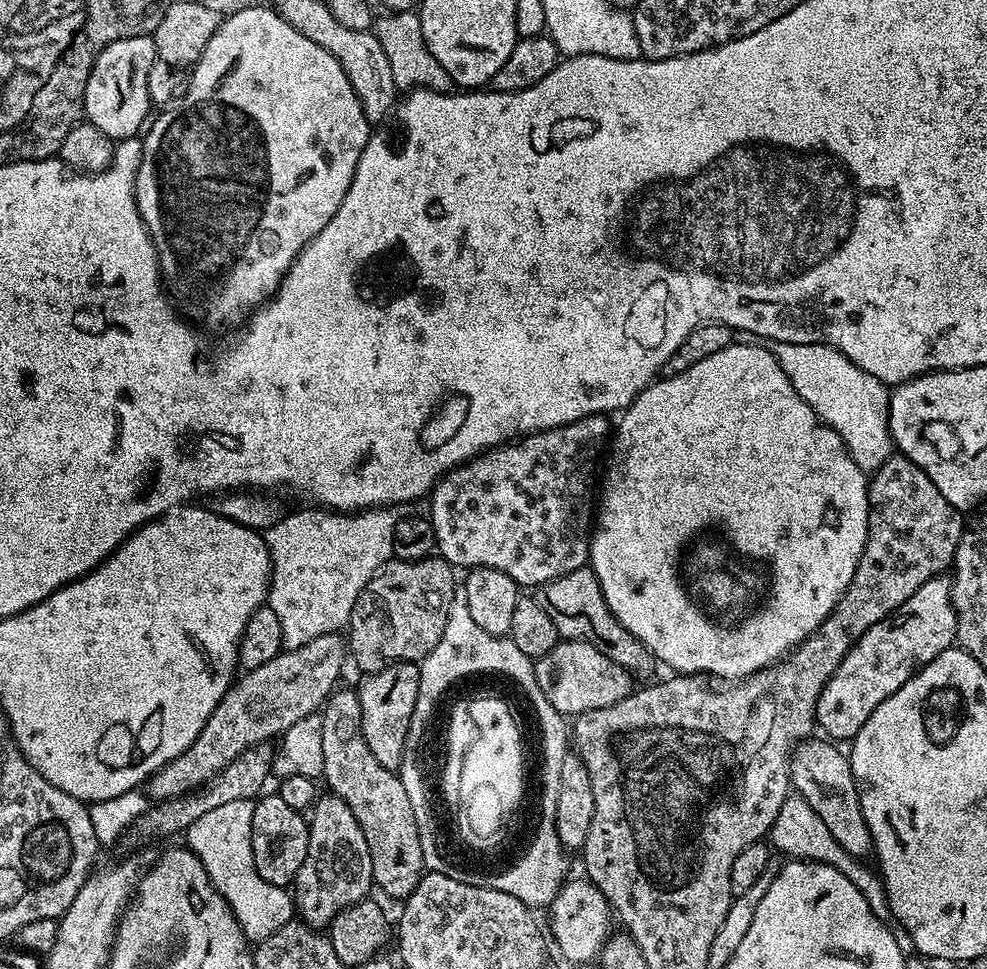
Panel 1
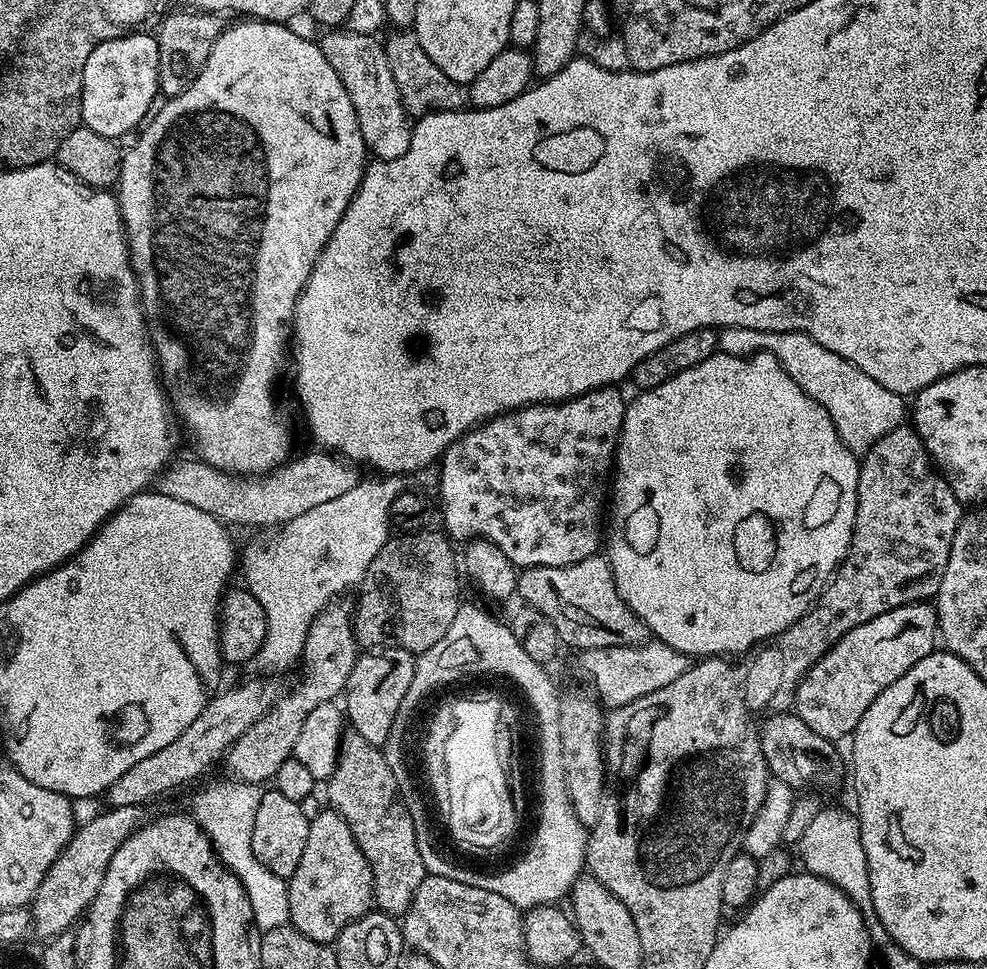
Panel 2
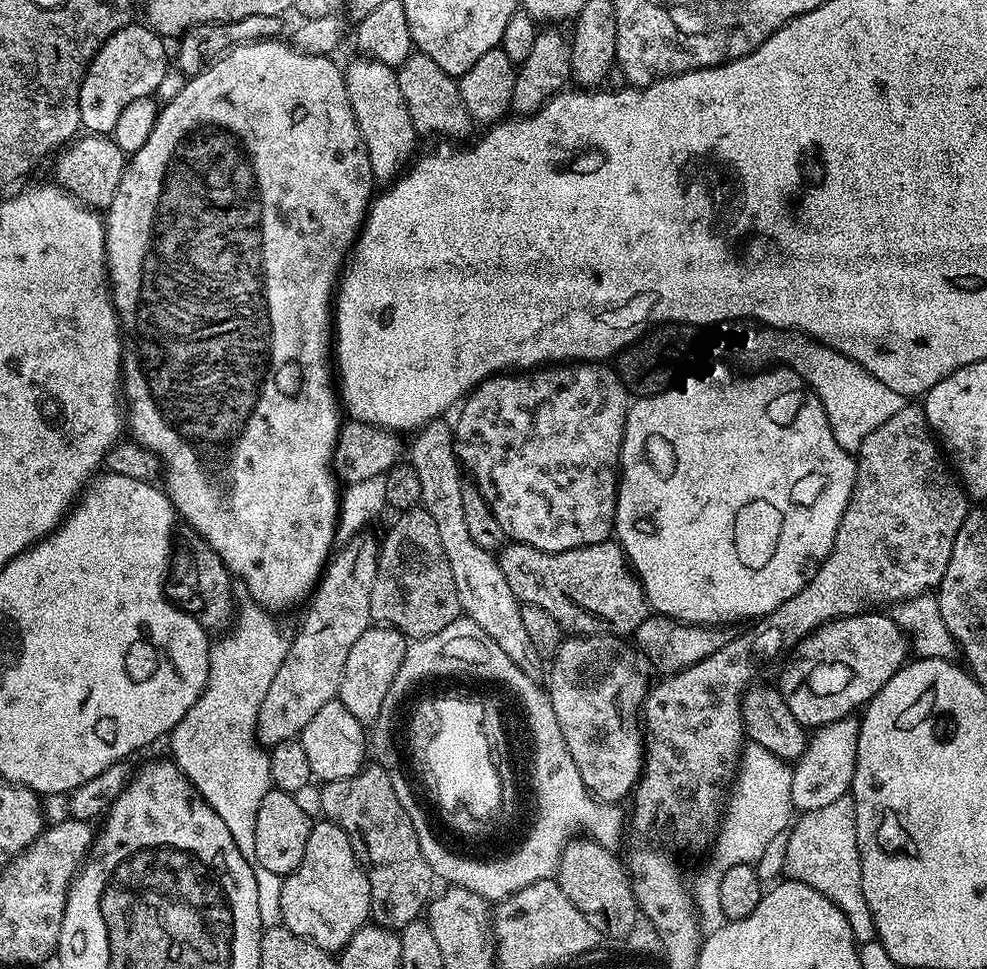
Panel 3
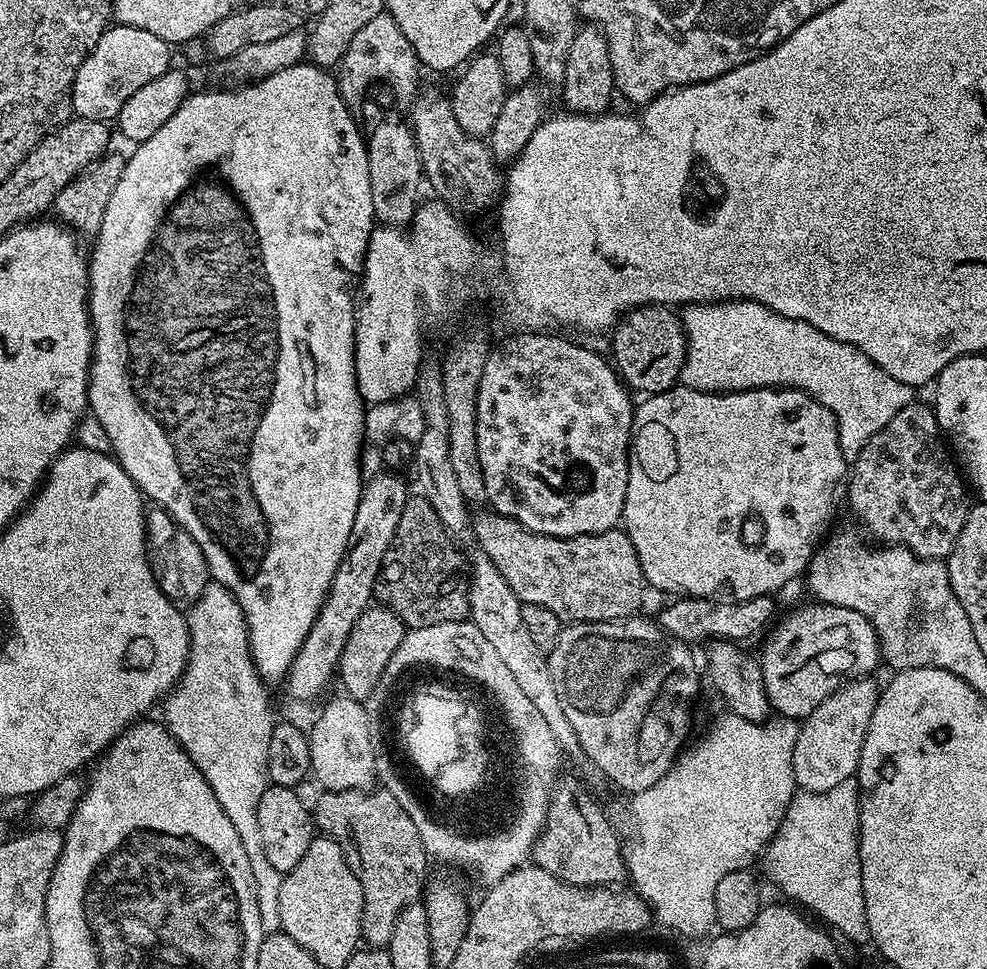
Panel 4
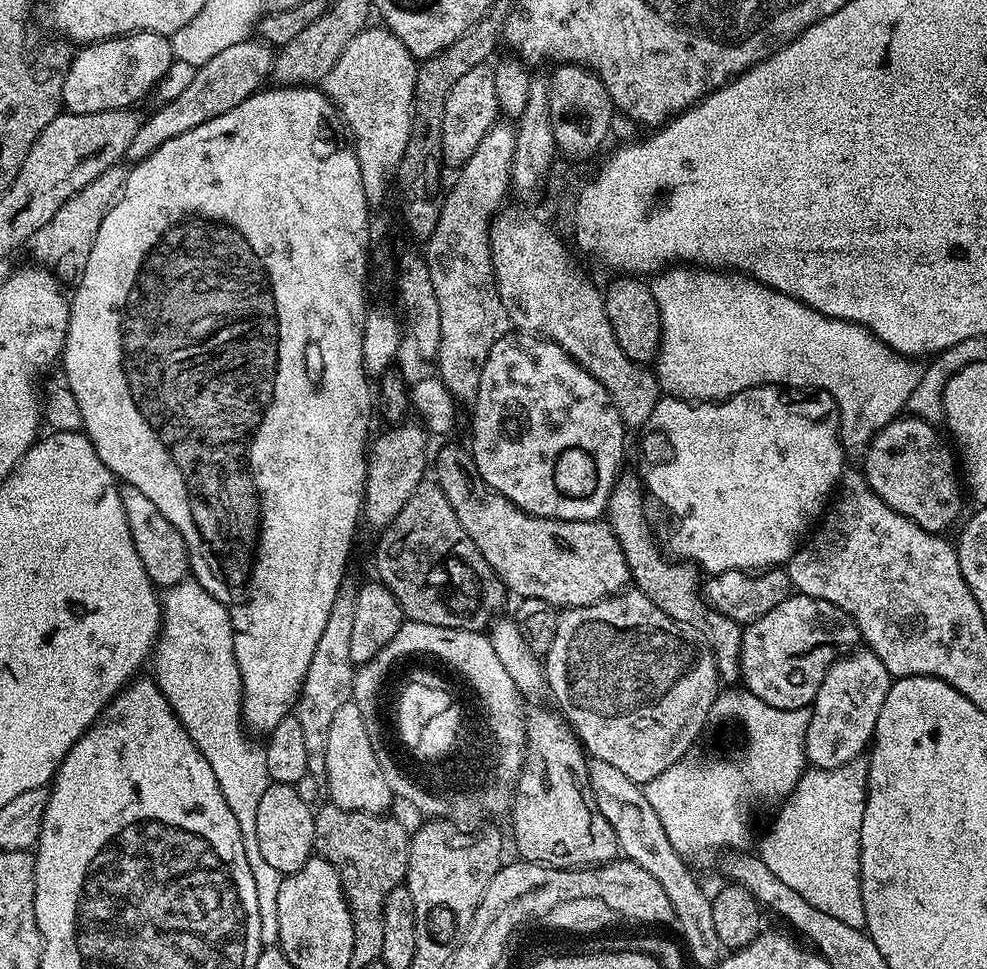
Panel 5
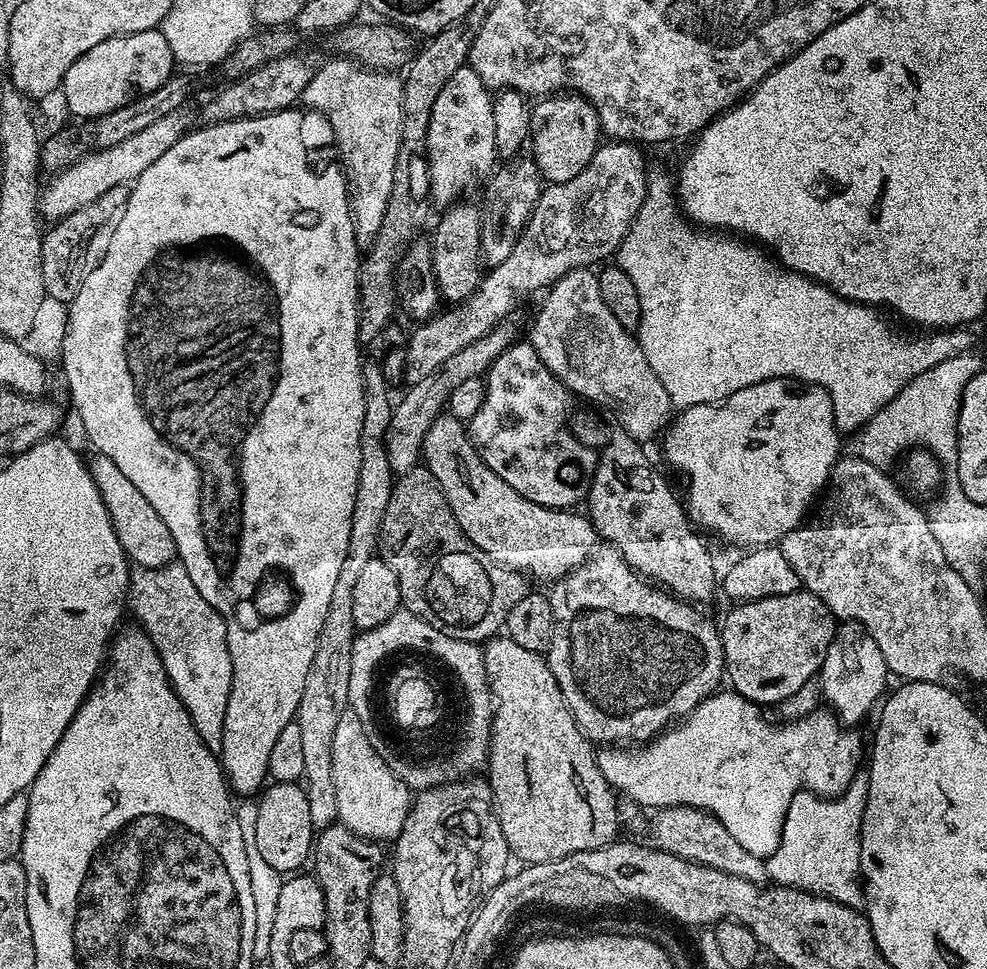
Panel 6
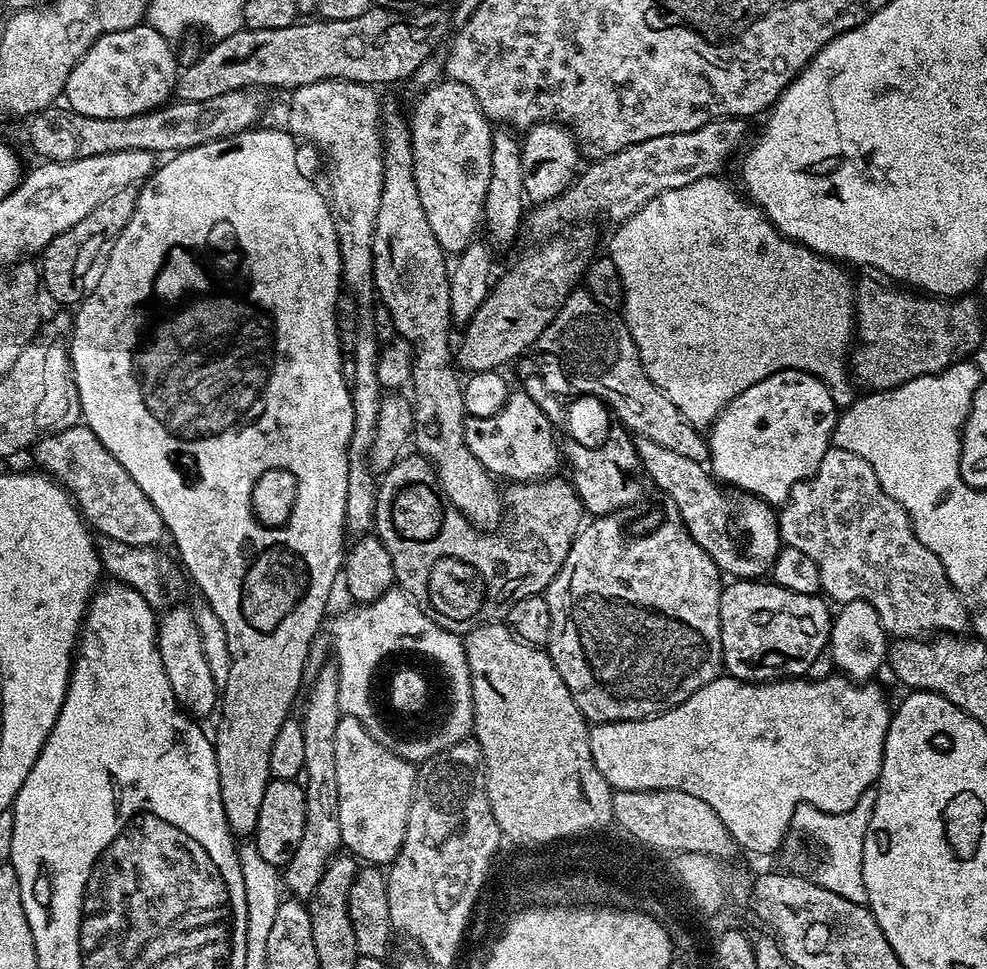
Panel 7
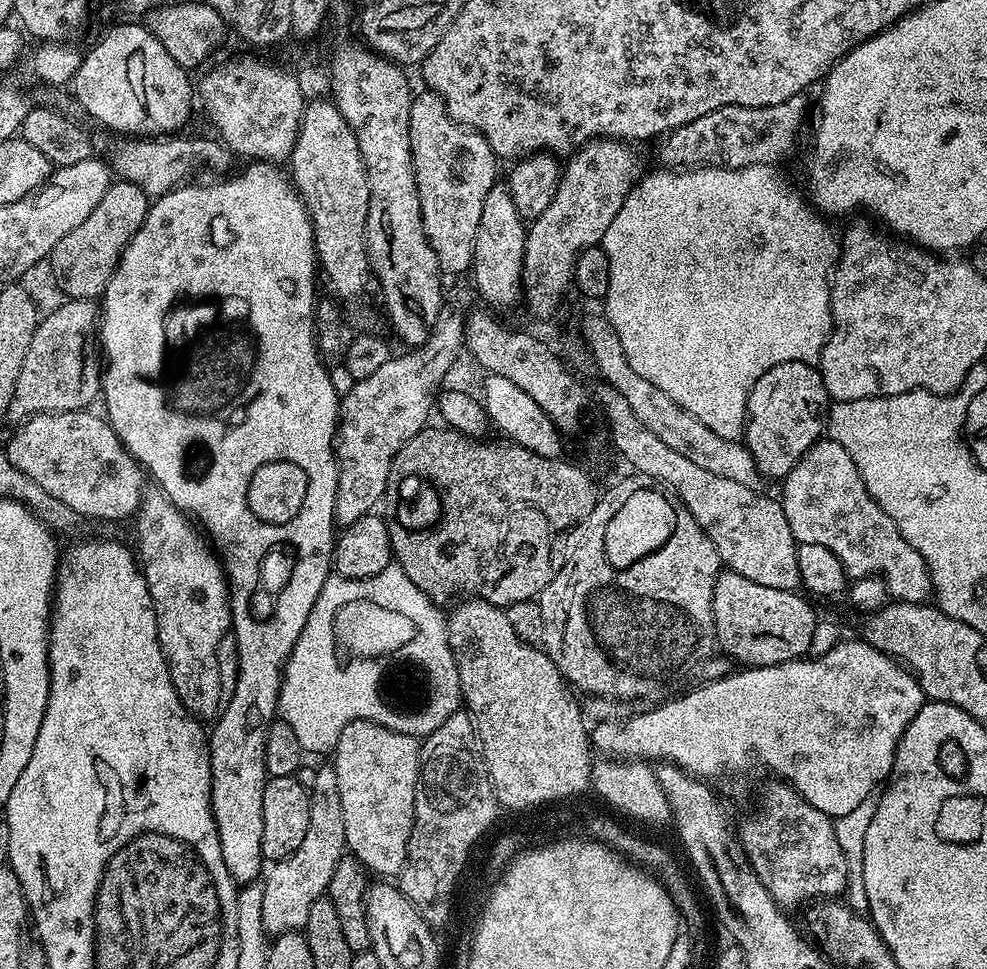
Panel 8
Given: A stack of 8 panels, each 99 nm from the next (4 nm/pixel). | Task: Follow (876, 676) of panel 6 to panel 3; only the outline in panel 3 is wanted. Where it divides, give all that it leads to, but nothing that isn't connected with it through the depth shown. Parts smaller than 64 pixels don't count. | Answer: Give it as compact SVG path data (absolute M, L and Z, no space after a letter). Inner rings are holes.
M844 717L824 724L809 737L803 754L792 766L791 802L799 813L822 809L849 793L857 766L857 740L860 724L857 717Z

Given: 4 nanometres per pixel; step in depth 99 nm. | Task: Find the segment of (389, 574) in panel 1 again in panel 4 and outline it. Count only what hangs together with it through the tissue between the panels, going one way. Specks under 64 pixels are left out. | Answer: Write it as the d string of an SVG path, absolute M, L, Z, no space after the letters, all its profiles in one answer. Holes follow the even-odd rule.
M418 494L413 495L406 502L406 510L402 510L398 530L394 530L394 542L390 542L390 550L386 550L380 573L376 576L375 599L383 607L390 609L408 630L434 626L442 622L468 620L470 613L468 611L466 556L459 551L463 552L442 526L438 514L434 514L430 502L426 502Z

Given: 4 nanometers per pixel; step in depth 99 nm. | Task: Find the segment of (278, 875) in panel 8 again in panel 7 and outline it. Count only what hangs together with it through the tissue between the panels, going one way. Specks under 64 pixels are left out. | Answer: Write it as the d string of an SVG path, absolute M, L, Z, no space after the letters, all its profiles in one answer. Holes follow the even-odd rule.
M328 670L316 680L308 701L304 704L304 716L302 715L302 735L304 749L306 749L306 762L304 763L303 779L308 779L308 784L303 785L306 794L306 830L302 830L302 842L298 842L298 850L294 850L294 858L285 864L282 869L282 884L288 888L293 897L311 898L318 882L322 878L324 868L329 860L341 851L340 831L338 830L338 777L334 766L334 733L338 731L338 722L342 713L340 711L340 683L335 671Z

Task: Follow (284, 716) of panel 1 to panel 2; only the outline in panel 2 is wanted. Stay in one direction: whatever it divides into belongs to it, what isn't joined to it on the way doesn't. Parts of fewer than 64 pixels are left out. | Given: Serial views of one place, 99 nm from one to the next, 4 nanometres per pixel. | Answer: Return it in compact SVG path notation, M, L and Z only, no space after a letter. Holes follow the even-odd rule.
M271 679L248 680L241 688L228 688L217 691L216 695L209 700L202 714L170 742L170 746L162 746L158 754L150 754L150 758L142 758L142 762L137 762L135 766L130 766L118 782L114 782L106 793L106 804L109 809L118 806L134 806L135 808L147 805L147 800L156 800L159 796L164 796L167 792L172 792L175 788L180 788L183 784L188 784L191 780L199 778L200 774L216 759L223 757L258 718L265 716L273 704L276 703L278 689L271 684Z

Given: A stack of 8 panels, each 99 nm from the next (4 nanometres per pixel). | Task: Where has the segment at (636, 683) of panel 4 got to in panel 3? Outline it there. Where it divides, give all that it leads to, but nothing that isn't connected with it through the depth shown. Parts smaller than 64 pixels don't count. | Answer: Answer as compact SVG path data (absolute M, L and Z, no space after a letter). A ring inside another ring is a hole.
M569 635L561 639L556 655L550 661L552 669L548 672L546 687L548 697L554 706L554 715L558 717L558 726L562 726L562 738L566 738L566 750L570 750L570 758L574 758L574 766L578 766L578 774L582 774L582 782L588 787L589 792L601 802L620 802L635 789L640 780L640 774L644 771L644 741L642 739L642 720L638 713L641 711L644 698L650 691L650 683L642 673L636 672L636 656L638 652L635 647L624 645L623 639L614 636L578 636Z

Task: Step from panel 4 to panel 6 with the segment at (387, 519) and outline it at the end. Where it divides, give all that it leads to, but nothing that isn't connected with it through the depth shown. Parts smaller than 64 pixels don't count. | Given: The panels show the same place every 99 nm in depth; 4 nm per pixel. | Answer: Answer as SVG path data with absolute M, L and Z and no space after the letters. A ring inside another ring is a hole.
M508 326L491 328L485 336L470 342L470 346L458 350L454 358L442 362L442 366L438 366L434 374L422 378L422 382L407 385L408 393L401 400L395 401L390 426L386 430L386 454L390 458L393 473L409 472L421 463L426 430L430 430L434 418L442 414L442 409L447 405L448 397L451 396L453 390L462 386L466 378L483 377L489 366L498 358L498 354L502 354L509 344L513 343L514 336L511 330L504 327Z

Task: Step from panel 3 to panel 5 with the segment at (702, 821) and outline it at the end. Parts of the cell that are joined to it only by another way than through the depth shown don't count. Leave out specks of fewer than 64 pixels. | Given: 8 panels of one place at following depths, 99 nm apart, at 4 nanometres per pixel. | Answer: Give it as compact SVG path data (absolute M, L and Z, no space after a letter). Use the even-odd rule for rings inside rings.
M897 416L864 449L862 471L870 490L874 490L874 494L882 498L890 510L910 518L922 526L922 530L944 534L956 519L961 519L960 507L964 500L960 497L962 480L958 475L957 457L951 447L948 449L944 445L936 428L935 423L921 420L918 416Z

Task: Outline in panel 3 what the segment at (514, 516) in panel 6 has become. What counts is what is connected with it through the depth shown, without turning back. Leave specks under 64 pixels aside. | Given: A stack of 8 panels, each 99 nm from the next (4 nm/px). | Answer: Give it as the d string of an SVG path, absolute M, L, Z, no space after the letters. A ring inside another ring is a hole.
M609 538L597 544L561 552L543 552L534 550L534 546L508 542L500 549L498 559L502 574L506 574L506 583L510 585L510 590L514 590L516 599L521 604L542 606L546 614L550 614L560 623L565 633L624 638L627 637L627 632L628 635L635 633L637 626L650 615L644 587L640 585L622 546L615 539Z

